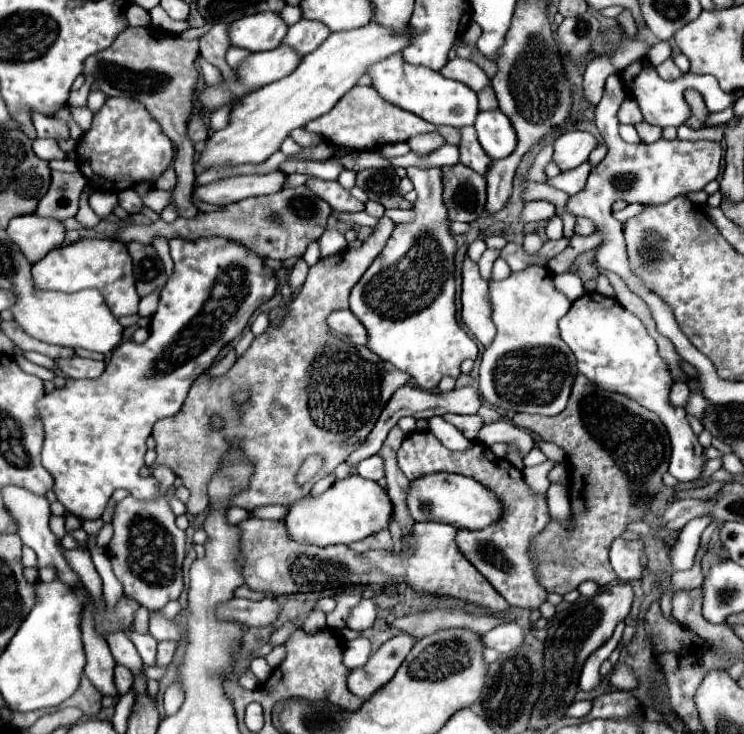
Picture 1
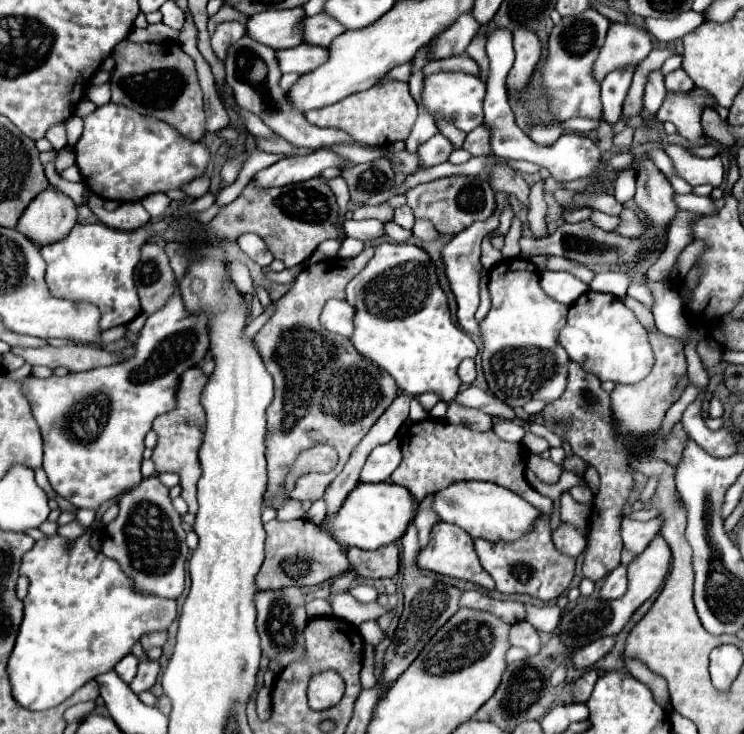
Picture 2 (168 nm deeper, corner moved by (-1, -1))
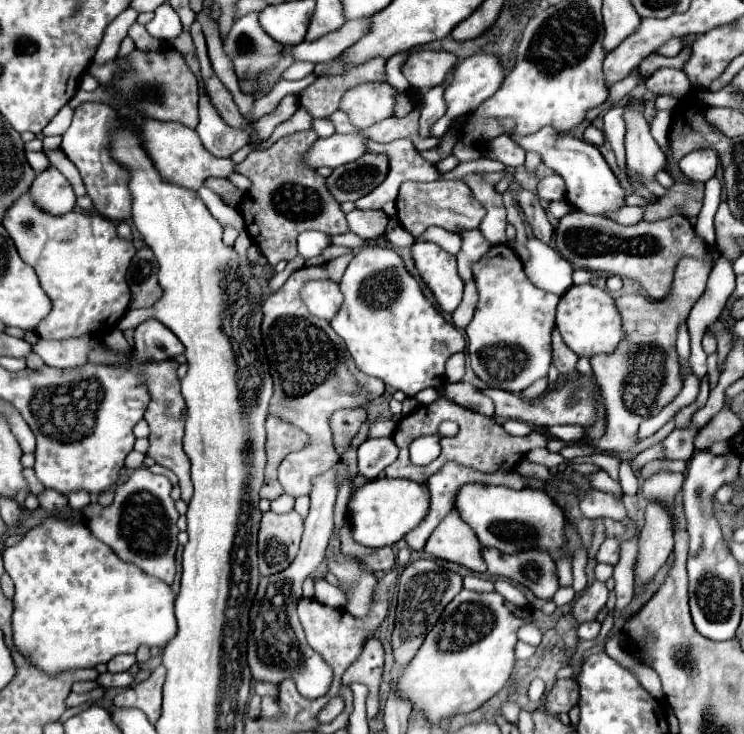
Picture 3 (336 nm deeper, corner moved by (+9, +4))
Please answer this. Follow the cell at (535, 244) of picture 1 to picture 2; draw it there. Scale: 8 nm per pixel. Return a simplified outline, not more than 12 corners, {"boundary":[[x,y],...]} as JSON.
{"boundary":[[544,180],[530,188],[528,224],[534,238],[548,234]]}

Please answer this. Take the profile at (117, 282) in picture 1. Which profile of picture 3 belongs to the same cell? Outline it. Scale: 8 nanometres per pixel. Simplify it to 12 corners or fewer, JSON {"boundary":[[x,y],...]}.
{"boundary":[[28,193],[2,225],[54,305],[44,339],[102,339],[136,253],[98,213]]}

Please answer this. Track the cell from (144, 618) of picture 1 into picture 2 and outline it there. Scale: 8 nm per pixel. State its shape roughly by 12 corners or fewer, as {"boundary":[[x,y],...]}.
{"boundary":[[166,632],[146,634],[142,640],[144,654],[166,642]]}

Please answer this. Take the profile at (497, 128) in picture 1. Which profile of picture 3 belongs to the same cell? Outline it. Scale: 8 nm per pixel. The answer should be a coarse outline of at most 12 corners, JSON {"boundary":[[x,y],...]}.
{"boundary":[[544,127],[512,135],[564,179],[578,211],[608,215],[626,193],[596,145]]}

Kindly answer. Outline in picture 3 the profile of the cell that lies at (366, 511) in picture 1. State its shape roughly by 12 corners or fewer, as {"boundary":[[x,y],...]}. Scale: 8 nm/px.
{"boundary":[[366,481],[348,501],[354,541],[394,545],[422,521],[428,489]]}

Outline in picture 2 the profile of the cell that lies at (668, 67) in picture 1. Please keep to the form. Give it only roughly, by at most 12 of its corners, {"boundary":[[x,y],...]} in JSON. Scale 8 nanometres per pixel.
{"boundary":[[682,68],[664,78],[666,90],[690,92],[694,82]]}

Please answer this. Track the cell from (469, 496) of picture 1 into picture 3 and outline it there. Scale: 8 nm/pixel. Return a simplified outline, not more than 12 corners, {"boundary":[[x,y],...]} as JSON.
{"boundary":[[466,483],[454,507],[484,547],[558,551],[566,517],[542,489]]}

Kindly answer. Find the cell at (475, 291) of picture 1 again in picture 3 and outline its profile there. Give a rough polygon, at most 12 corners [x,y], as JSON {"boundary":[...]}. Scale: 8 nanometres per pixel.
{"boundary":[[434,243],[412,257],[440,309],[454,313],[464,281],[456,257]]}

